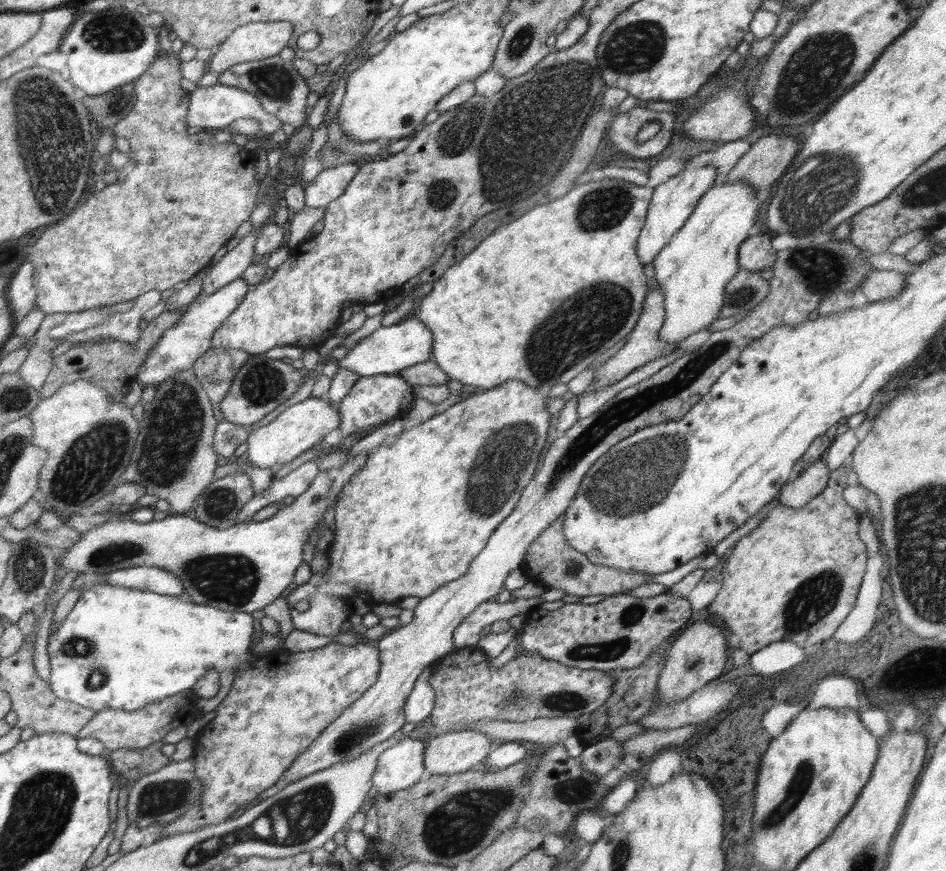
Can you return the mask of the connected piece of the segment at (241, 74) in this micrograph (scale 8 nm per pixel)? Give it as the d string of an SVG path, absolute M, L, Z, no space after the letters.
M278 54L262 60L241 62L219 74L218 83L251 93L260 102L263 110L281 122L290 123L298 129L306 124L305 106L308 103L310 89L306 80L294 69L292 60L286 61Z

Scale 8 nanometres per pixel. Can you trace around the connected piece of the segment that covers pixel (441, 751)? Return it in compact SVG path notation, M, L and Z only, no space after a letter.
M448 730L426 742L425 769L432 775L453 775L480 767L495 746L479 730Z

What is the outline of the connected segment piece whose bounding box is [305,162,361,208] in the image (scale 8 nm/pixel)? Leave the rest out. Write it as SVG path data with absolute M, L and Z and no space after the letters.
M360 162L324 168L312 181L305 184L306 205L309 208L326 208L336 198L343 196L360 168Z

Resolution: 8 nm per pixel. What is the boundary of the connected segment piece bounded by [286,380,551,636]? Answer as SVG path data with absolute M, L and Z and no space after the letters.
M507 380L494 388L477 390L475 395L470 395L463 401L458 400L446 411L422 421L418 426L403 431L400 438L392 445L376 447L370 453L367 464L344 485L344 489L337 498L335 504L336 530L333 536L334 540L328 548L327 557L330 562L327 572L325 574L312 574L309 582L298 586L286 599L294 629L326 636L337 635L342 632L342 624L348 621L353 614L352 598L364 598L364 602L370 609L373 609L376 605L396 603L406 596L418 596L418 598L430 596L448 582L453 582L460 576L464 576L474 558L487 546L488 539L496 527L514 510L524 486L528 486L537 473L536 468L538 468L550 426L551 415L546 409L546 400L548 400L547 396L543 397L538 389L528 386L521 380Z

